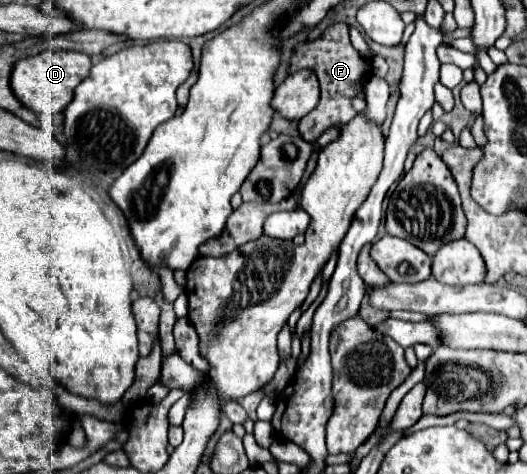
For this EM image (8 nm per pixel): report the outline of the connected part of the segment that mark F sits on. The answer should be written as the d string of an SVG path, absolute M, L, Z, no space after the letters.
M343 22L331 24L329 28L325 28L317 40L313 40L313 42L305 40L295 46L291 64L289 64L289 74L299 72L299 70L315 72L315 76L321 84L319 106L305 120L299 122L299 134L303 140L313 142L331 124L347 124L347 120L353 120L357 116L357 112L353 110L353 98L357 96L357 86L365 86L369 82L371 66L353 48L353 44L349 40L349 30Z

